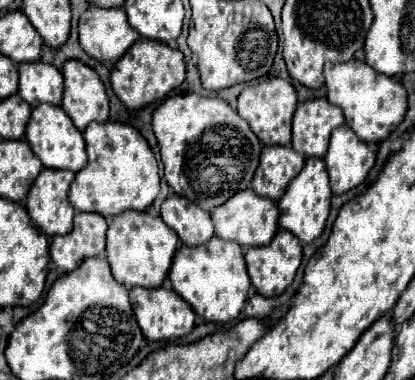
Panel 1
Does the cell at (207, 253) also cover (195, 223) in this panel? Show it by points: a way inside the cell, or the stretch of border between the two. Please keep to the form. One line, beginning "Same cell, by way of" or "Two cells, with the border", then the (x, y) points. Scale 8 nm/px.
Two cells, with the border (180, 244), (191, 247), (201, 246), (206, 244), (215, 235)

